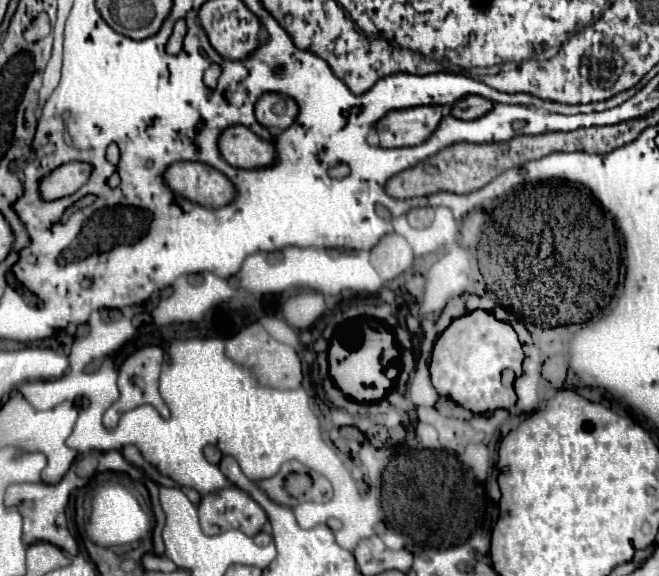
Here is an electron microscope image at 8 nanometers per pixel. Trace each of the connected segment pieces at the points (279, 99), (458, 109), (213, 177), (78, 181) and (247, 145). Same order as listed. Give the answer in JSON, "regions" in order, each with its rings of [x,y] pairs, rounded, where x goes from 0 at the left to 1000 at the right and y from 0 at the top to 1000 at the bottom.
{"regions":[[[[401,163],[388,184],[385,184],[385,194],[388,194],[388,208],[404,219],[404,222],[437,222],[449,198],[452,198],[452,184],[449,177],[434,167],[434,163]]],[[[704,167],[686,181],[686,201],[698,208],[719,208],[734,201],[747,188],[747,177],[731,167]]],[[[264,281],[249,299],[252,323],[310,361],[334,361],[346,354],[352,340],[349,313],[328,292],[307,281]]],[[[103,281],[61,309],[61,340],[70,351],[112,337],[137,306],[140,288],[131,281]]],[[[349,219],[331,243],[334,271],[355,292],[401,292],[416,281],[416,250],[392,240],[373,219]]]]}

